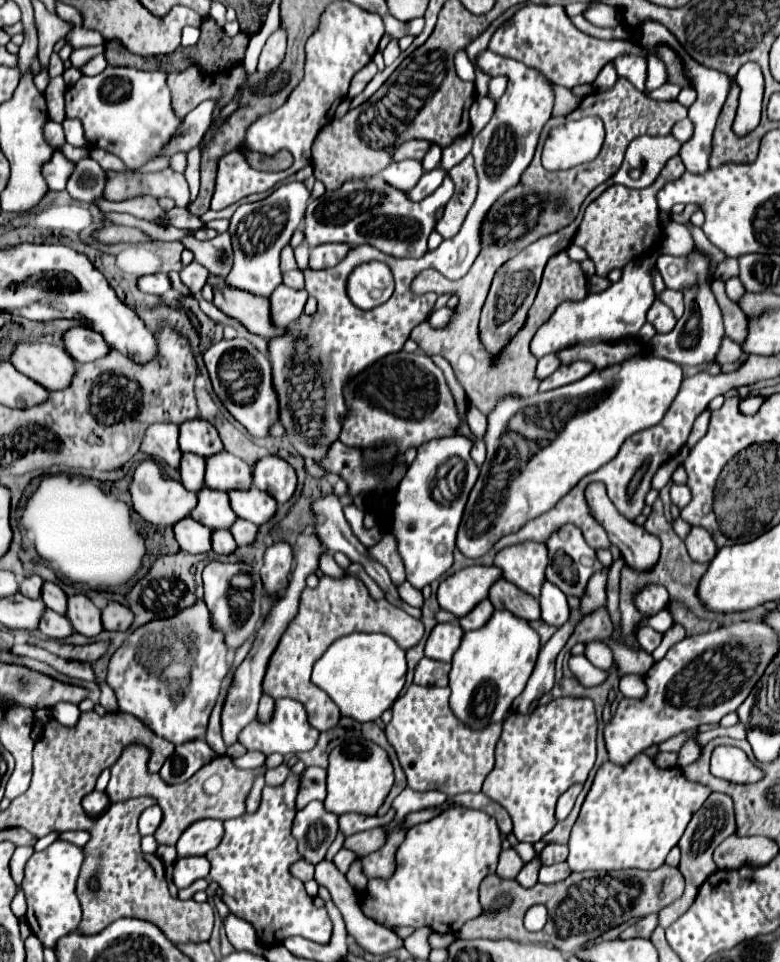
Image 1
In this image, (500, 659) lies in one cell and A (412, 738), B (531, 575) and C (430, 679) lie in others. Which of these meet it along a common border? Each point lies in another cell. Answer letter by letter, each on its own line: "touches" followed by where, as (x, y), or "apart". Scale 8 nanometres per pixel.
A: touches (463, 721)
B: apart
C: touches (448, 674)

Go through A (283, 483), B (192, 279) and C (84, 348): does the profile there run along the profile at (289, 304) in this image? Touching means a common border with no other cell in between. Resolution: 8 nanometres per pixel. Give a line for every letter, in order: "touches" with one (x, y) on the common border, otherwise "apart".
A: apart
B: apart
C: apart

